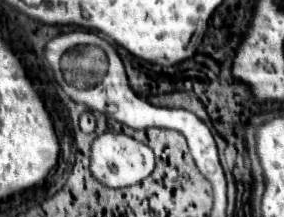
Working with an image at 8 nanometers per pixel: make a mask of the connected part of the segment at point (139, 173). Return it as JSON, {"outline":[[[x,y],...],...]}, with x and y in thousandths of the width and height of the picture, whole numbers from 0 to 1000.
{"outline":[[[370,604],[356,622],[335,631],[327,668],[320,668],[320,797],[327,816],[391,871],[426,871],[426,862],[454,862],[475,843],[496,843],[546,770],[546,733],[539,733],[539,696],[504,668],[496,650],[440,622],[440,613],[398,613],[398,604]]]}

